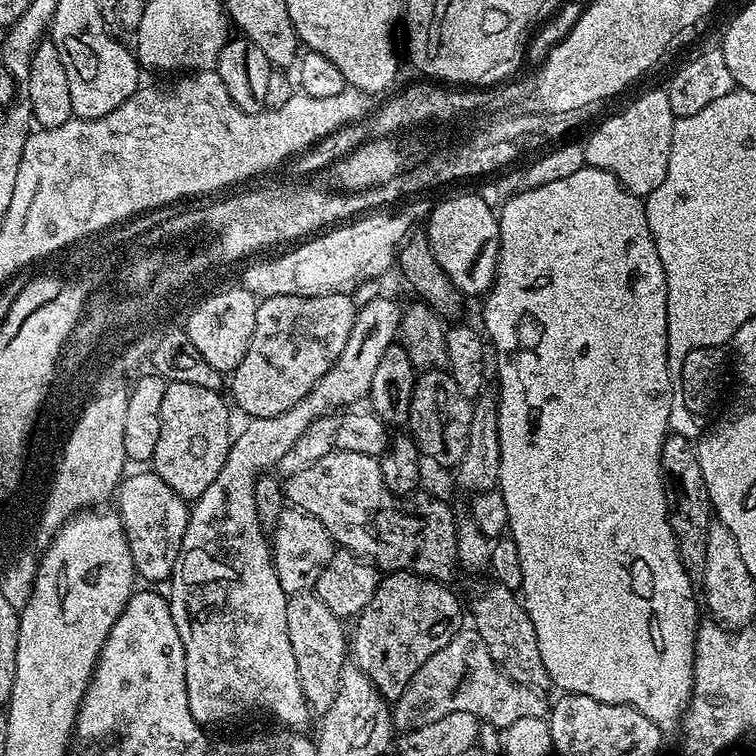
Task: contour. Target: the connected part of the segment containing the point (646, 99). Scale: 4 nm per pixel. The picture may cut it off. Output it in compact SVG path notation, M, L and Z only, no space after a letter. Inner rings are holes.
M663 87L642 93L629 108L596 124L601 123L593 130L592 137L582 144L585 165L614 174L626 191L647 198L655 188L662 186L666 166L670 166L673 119L670 98Z

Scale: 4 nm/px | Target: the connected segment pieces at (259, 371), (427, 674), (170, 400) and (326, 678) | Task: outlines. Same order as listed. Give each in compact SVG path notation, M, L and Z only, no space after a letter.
M328 293L318 297L298 296L265 296L256 305L254 314L254 334L250 338L250 346L246 350L246 358L238 362L238 366L230 374L232 380L231 403L245 412L245 417L261 420L282 414L290 410L312 387L338 362L338 354L346 346L350 338L350 330L354 330L358 305L353 297L346 293Z
M468 626L453 640L446 642L438 654L430 654L430 658L422 662L418 674L410 678L406 690L402 690L402 694L391 705L392 726L397 733L403 734L436 722L446 714L465 712L503 730L518 722L518 718L547 717L550 704L540 696L543 695L537 689L511 680L494 662L494 658L490 658L490 650L486 650L486 642L482 642L475 627Z
M174 381L172 383L168 383L168 385L166 386L166 394L164 395L164 397L162 397L162 430L158 430L158 446L154 446L154 454L152 455L152 459L150 461L150 468L151 468L151 471L155 472L157 476L160 476L162 478L162 482L166 482L166 486L170 486L173 490L176 491L176 493L179 494L179 496L184 497L184 499L189 502L196 501L199 498L199 496L202 495L202 493L204 493L204 491L206 490L206 486L210 486L210 482L214 482L214 478L218 478L218 474L222 470L222 466L224 465L224 463L226 462L226 458L228 457L228 450L230 447L230 432L229 432L229 436L228 436L228 408L229 408L229 405L226 403L226 400L225 400L226 405L224 405L224 400L223 400L222 396L223 395L221 395L221 393L219 391L216 391L214 389L206 389L203 386L194 385L193 383L189 383L189 382Z
M309 590L306 592L297 592L295 594L289 595L288 605L286 606L286 626L288 627L288 633L290 634L290 646L294 649L294 662L298 662L298 682L302 682L302 694L306 698L309 709L311 709L311 711L316 714L323 714L323 712L325 712L334 702L334 698L338 694L338 682L340 681L340 675L344 669L346 657L350 652L350 644L346 639L346 632L344 636L344 628L340 624L343 624L341 617L330 614L330 609L326 606L326 602L322 602L322 598L316 596L315 591Z

